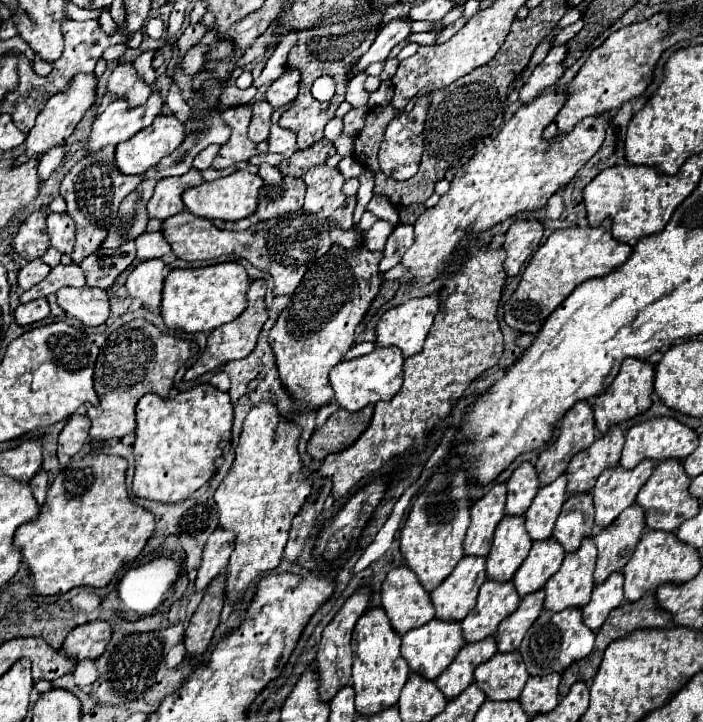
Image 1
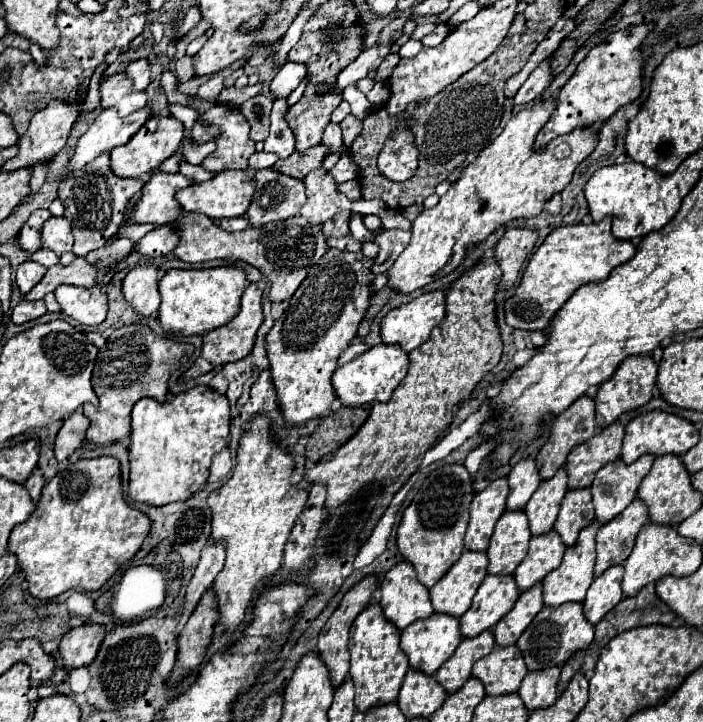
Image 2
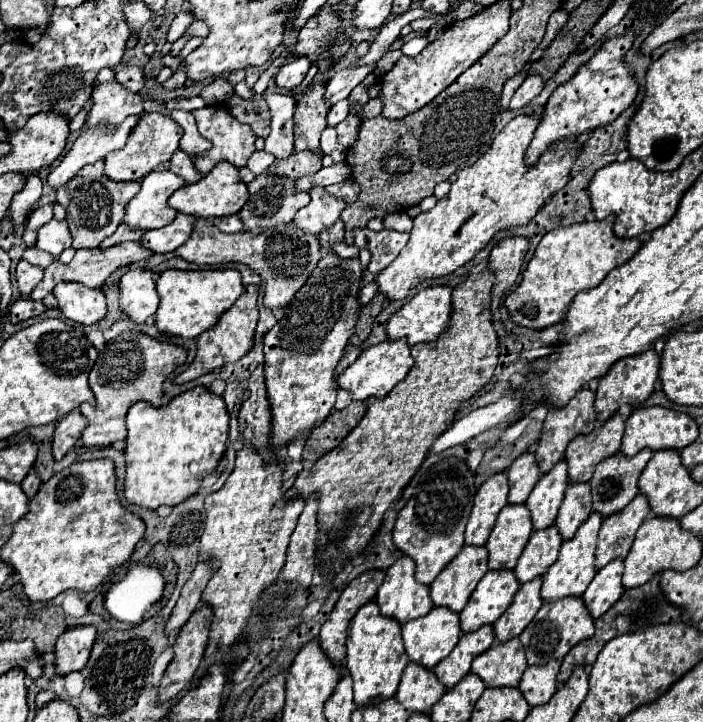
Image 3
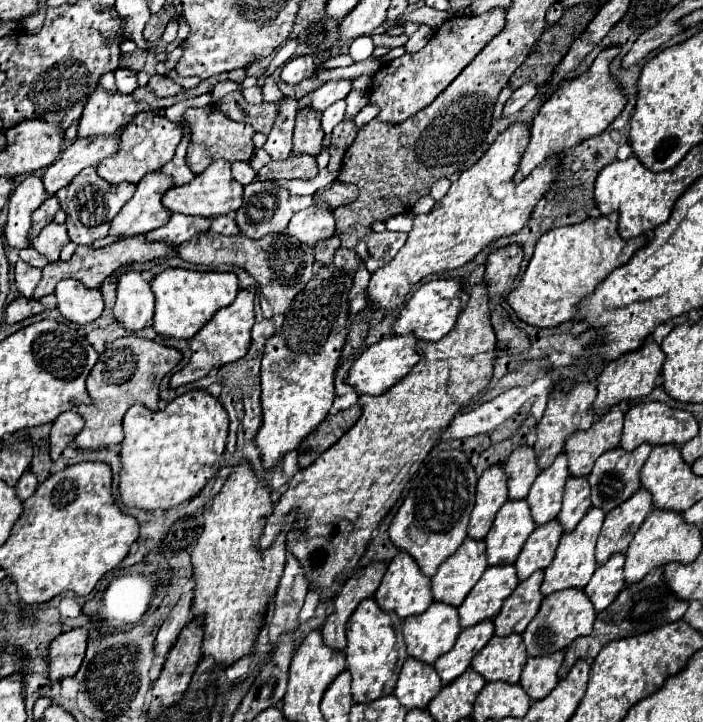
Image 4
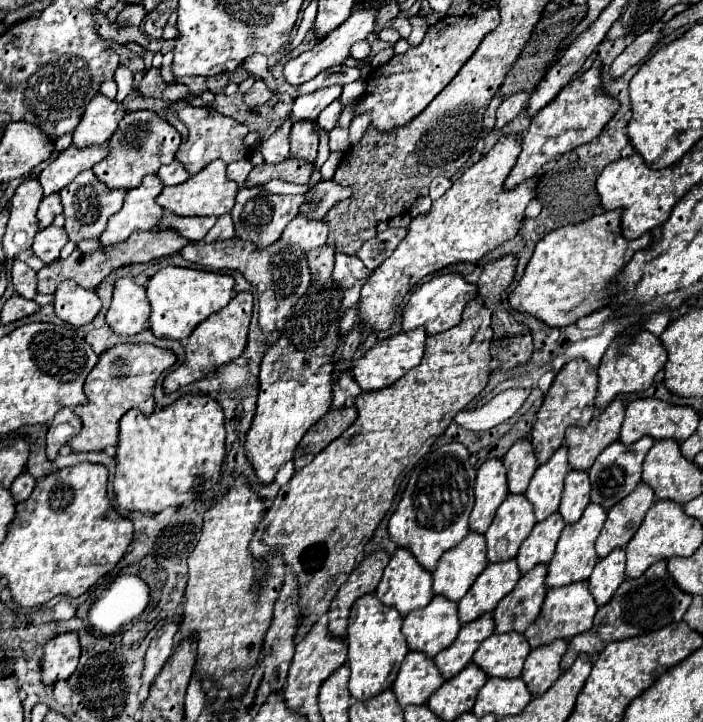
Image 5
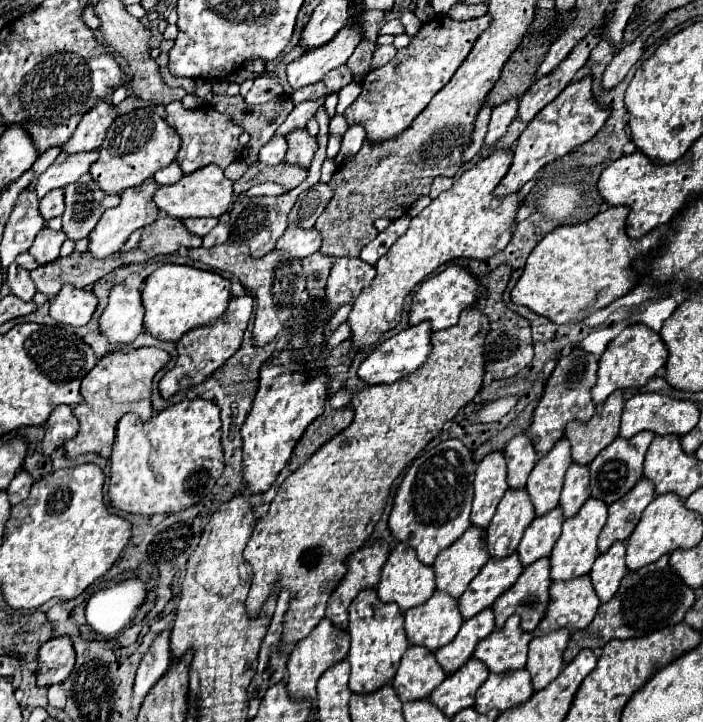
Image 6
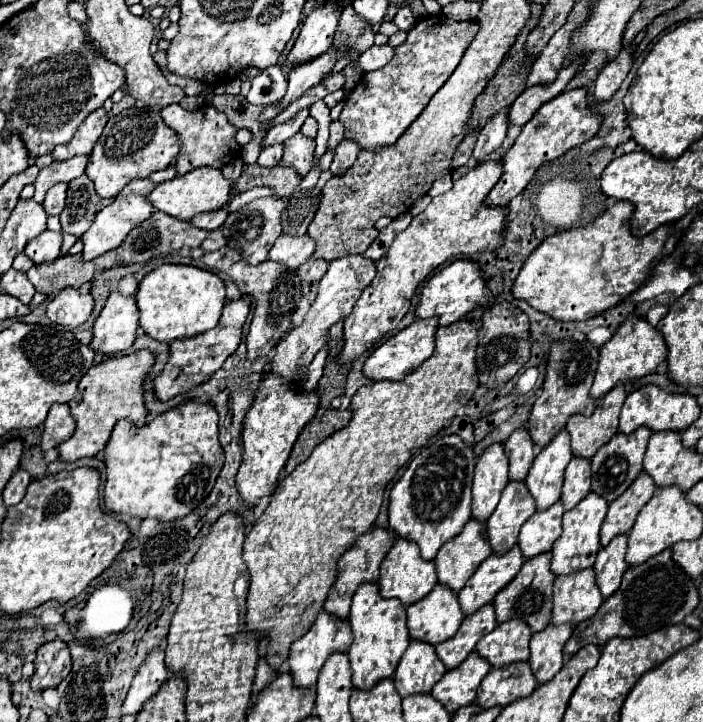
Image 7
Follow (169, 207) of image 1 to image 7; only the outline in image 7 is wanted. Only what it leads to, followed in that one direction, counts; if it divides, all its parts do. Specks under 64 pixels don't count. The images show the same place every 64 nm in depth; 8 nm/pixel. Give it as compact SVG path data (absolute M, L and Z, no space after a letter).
M144 178L144 180L132 180L132 182L128 182L128 184L122 188L122 192L114 198L112 204L108 204L104 210L100 210L100 212L96 214L92 226L90 226L90 228L82 234L82 238L80 238L82 244L84 244L84 248L82 248L82 258L84 258L84 260L94 260L94 258L102 256L102 254L108 252L108 250L118 248L118 246L124 242L124 236L128 236L128 232L130 232L136 224L144 222L144 220L150 216L150 212L154 210L154 206L146 202L146 194L152 192L152 188L154 188L154 182L150 182L148 178Z

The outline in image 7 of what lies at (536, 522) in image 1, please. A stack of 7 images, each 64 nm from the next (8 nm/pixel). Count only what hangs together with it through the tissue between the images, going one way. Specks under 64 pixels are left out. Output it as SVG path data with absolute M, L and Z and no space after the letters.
M560 430L550 444L546 444L540 454L534 458L534 464L526 476L526 486L536 500L538 510L548 508L560 498L564 468L572 458L570 436L566 430Z

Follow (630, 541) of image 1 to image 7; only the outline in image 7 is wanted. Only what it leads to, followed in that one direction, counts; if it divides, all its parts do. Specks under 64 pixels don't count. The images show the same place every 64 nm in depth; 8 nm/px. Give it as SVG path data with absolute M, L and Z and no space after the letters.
M642 472L630 484L630 488L610 504L602 530L600 530L602 546L608 546L608 542L614 536L626 534L634 526L640 508L654 496L654 490L656 490L654 480L646 472Z

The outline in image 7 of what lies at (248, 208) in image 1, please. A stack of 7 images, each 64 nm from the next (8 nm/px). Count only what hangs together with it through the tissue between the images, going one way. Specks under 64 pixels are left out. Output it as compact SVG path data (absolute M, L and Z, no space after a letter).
M196 168L184 176L176 176L168 182L160 182L154 186L154 190L148 194L148 202L160 210L166 212L172 218L180 218L180 220L190 220L192 216L200 214L200 212L210 212L216 208L222 208L228 202L228 194L230 194L230 186L232 182L226 180L222 176L222 172L218 168Z

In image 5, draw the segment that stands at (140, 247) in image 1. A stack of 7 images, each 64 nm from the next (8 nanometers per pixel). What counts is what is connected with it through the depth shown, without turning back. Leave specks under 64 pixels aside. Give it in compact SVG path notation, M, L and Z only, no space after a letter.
M164 216L162 222L160 222L160 228L166 228L166 226L172 226L176 228L178 232L184 234L184 238L188 240L202 240L208 230L216 224L216 218L180 218L180 216Z

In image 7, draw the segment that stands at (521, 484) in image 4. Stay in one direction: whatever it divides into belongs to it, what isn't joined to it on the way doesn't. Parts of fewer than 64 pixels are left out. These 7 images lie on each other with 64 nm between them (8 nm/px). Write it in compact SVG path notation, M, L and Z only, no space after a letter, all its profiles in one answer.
M526 428L514 430L504 442L506 454L510 458L510 480L524 480L532 460L534 460L534 442Z

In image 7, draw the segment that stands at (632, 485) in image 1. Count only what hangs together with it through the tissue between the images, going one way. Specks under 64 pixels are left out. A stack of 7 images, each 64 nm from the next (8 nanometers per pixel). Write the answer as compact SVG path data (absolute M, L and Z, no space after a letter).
M640 426L630 434L618 432L616 436L612 436L608 440L608 444L598 448L598 452L590 460L590 464L592 464L592 492L600 494L608 502L616 500L632 484L632 480L642 472L642 458L644 458L650 434L652 434L650 428Z

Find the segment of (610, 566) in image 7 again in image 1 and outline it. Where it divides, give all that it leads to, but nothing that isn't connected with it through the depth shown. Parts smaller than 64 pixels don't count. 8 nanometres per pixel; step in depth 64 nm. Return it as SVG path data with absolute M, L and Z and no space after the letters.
M612 572L602 584L594 586L590 602L582 608L584 624L596 632L604 624L608 612L614 610L616 606L620 606L622 602L624 602L622 572Z

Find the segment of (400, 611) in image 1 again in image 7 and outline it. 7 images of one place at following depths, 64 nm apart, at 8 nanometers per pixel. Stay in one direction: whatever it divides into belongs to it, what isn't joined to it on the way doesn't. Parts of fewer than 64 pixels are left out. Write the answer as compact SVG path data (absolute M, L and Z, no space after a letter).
M398 538L394 542L394 546L390 548L390 552L386 554L382 566L380 566L380 596L398 598L404 606L414 604L416 600L424 598L434 588L436 582L438 582L438 576L436 576L434 562L432 560L424 560L420 556L418 544L412 542L412 540Z

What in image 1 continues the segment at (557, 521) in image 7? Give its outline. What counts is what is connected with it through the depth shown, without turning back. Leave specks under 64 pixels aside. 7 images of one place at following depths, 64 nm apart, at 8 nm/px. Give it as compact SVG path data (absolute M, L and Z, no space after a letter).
M552 536L546 540L534 540L532 550L528 558L522 562L522 566L514 574L514 586L520 596L526 596L528 592L536 592L544 586L544 582L558 572L562 560L564 560L564 548L558 540Z

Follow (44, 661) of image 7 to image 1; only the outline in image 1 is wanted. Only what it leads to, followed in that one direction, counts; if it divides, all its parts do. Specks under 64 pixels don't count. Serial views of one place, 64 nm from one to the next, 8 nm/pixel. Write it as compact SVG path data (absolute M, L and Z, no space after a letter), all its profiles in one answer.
M96 620L96 622L88 622L88 624L82 624L82 626L76 626L64 640L64 654L68 658L74 658L78 662L84 662L84 660L96 660L108 640L110 640L110 624L104 622L104 620Z

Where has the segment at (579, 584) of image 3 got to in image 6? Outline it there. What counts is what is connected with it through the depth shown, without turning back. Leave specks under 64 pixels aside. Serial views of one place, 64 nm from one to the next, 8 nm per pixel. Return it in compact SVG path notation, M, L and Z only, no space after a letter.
M588 498L574 516L564 520L562 534L560 534L558 542L554 544L554 550L550 556L552 580L572 580L572 578L588 574L592 570L592 564L594 564L596 556L600 554L598 552L598 534L600 534L602 526L606 524L606 510L608 510L608 506L602 500Z

